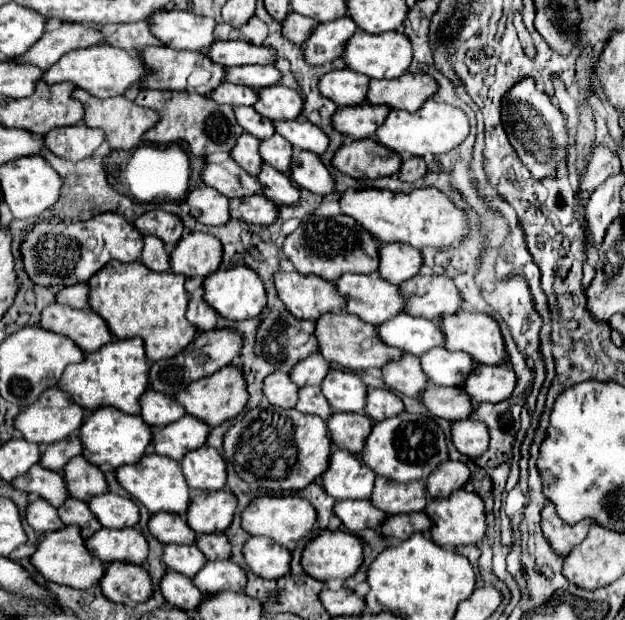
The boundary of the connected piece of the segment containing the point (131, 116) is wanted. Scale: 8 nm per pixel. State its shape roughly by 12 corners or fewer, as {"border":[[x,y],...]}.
{"border":[[82,88],[74,98],[84,122],[106,132],[114,150],[132,150],[158,124],[154,110],[126,96],[100,100]]}

